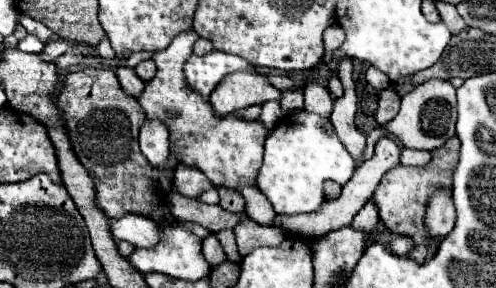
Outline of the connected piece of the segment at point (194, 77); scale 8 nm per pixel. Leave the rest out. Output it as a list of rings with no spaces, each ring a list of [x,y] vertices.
[[[209,52],[203,56],[191,54],[183,66],[187,86],[191,90],[195,90],[197,94],[201,94],[205,100],[209,100],[209,94],[217,88],[217,84],[227,74],[233,74],[239,70],[261,74],[265,80],[269,80],[269,76],[265,72],[261,72],[261,68],[253,66],[249,60],[245,60],[241,56],[225,54],[225,52]]]

